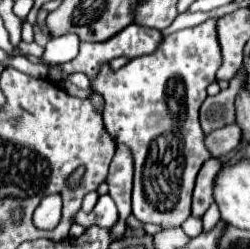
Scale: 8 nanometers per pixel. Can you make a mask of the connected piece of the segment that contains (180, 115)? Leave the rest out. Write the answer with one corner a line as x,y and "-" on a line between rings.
206,20
200,26
164,36
152,54
134,58
120,70
102,64
89,90
64,83
72,96
88,98
90,94
100,94
104,98
106,130
118,144
126,144
134,156
132,214
140,222
178,228
190,216
196,174
212,158
204,146
198,110
206,98
208,84
216,80
218,68
220,44
216,38
216,20

